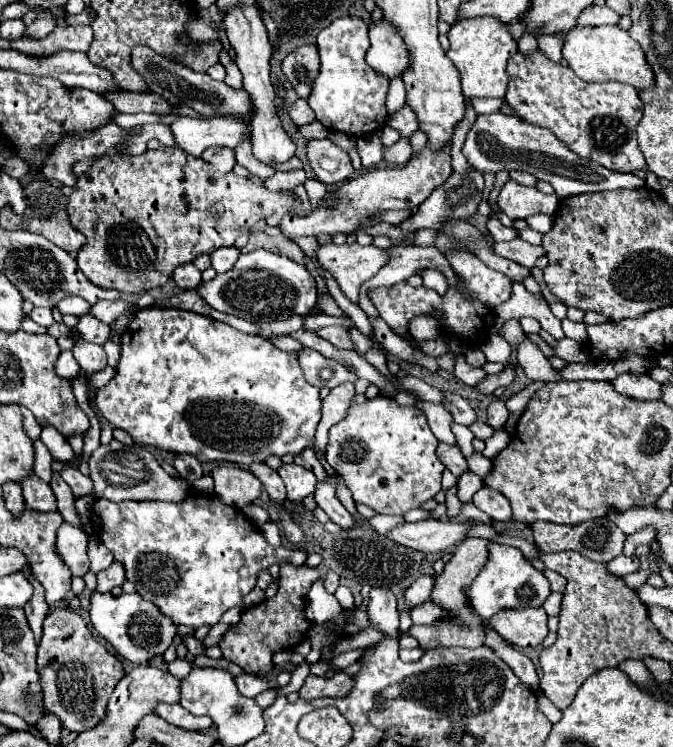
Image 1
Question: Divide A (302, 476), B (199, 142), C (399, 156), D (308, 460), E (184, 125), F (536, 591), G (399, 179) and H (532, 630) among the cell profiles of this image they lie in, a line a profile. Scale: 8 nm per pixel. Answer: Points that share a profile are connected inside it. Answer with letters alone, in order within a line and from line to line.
A
B E
C
D
F
G
H

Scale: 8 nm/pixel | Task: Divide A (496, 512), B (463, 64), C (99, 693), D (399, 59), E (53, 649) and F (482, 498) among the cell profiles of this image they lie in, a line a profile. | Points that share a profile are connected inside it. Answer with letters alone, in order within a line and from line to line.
A F
B
C E
D

